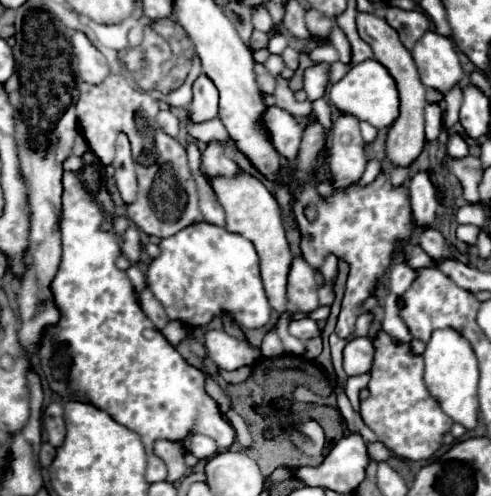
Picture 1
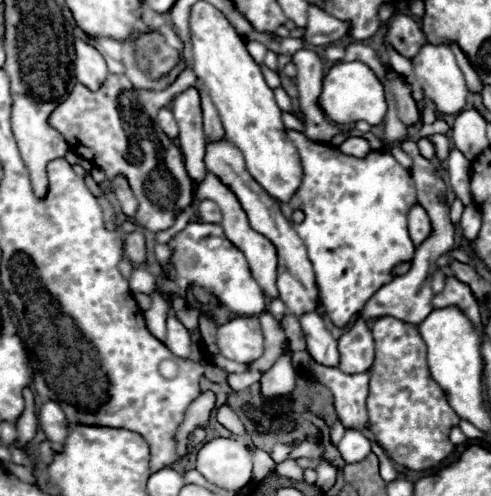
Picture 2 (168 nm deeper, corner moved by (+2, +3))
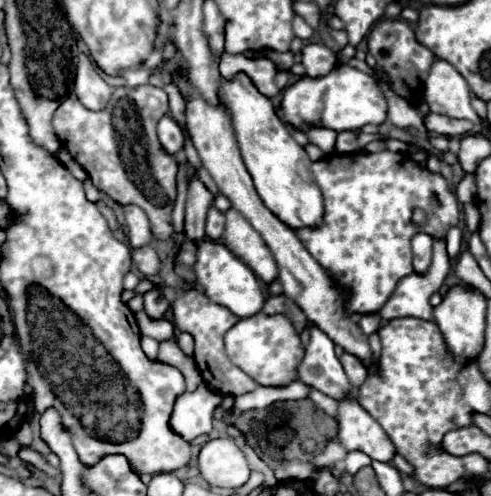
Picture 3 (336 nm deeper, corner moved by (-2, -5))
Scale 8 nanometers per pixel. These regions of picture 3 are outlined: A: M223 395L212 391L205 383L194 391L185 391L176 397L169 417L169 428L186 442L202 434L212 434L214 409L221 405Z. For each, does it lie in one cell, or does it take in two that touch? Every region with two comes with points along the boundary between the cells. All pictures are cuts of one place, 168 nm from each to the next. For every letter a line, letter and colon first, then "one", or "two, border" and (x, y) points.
A: one

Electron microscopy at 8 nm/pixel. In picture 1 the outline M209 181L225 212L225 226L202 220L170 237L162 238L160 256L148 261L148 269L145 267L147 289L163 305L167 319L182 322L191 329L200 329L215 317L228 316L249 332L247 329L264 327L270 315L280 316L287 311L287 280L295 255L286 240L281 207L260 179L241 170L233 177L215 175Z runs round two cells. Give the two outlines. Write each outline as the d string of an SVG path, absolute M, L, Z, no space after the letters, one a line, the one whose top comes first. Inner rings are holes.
M237 171L233 177L215 175L209 178L210 186L225 212L225 229L230 233L242 235L254 244L259 257L260 272L264 292L274 314L280 316L287 311L287 280L290 264L295 255L292 253L289 242L286 240L283 227L283 214L274 195L264 186L257 177Z
M202 220L201 222L193 223L189 227L184 227L184 229L181 229L178 233L171 235L170 237L162 238L159 248L160 256L148 261L150 267L148 267L148 269L145 267L145 277L147 280L147 289L150 289L152 294L154 294L155 299L158 299L158 302L163 305L163 310L166 311L167 319L182 322L191 329L200 329L201 326L207 325L215 317L220 318L221 316L228 316L230 319L234 320L235 323L239 324L244 331L249 332L247 329L264 327L264 325L268 323L270 315L274 315L270 303L268 303L268 299L266 298L266 293L264 292L259 257L256 254L254 244L242 237L242 235L230 233L230 231L225 229L225 226L220 227L218 225L212 225L212 223L206 223L206 221Z

